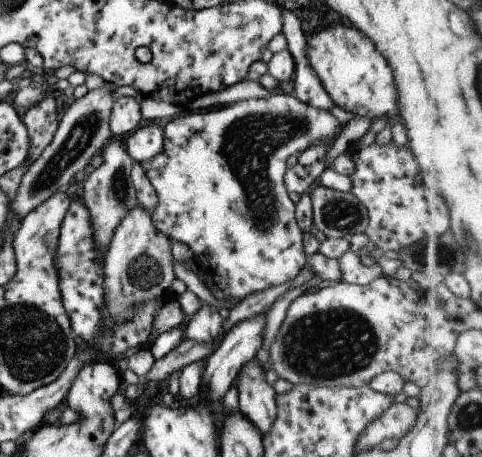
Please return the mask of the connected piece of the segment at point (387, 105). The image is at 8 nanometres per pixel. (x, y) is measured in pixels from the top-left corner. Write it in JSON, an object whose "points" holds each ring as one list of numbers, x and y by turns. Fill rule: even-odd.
{"points":[[342,23,325,24,310,35,303,51,304,57,314,69,317,77,334,104,354,114,354,117,388,118,389,124,399,132,396,87,392,79,392,69,388,67,382,53,374,43,354,27]]}

